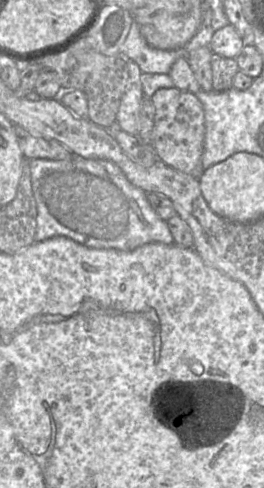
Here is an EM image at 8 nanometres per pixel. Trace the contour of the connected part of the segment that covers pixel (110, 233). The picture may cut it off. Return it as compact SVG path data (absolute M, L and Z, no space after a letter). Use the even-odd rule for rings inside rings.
M73 154L65 160L32 158L29 166L37 205L36 242L64 236L89 248L121 251L130 251L151 242L173 243L168 224L152 208L146 191L133 185L115 163Z

